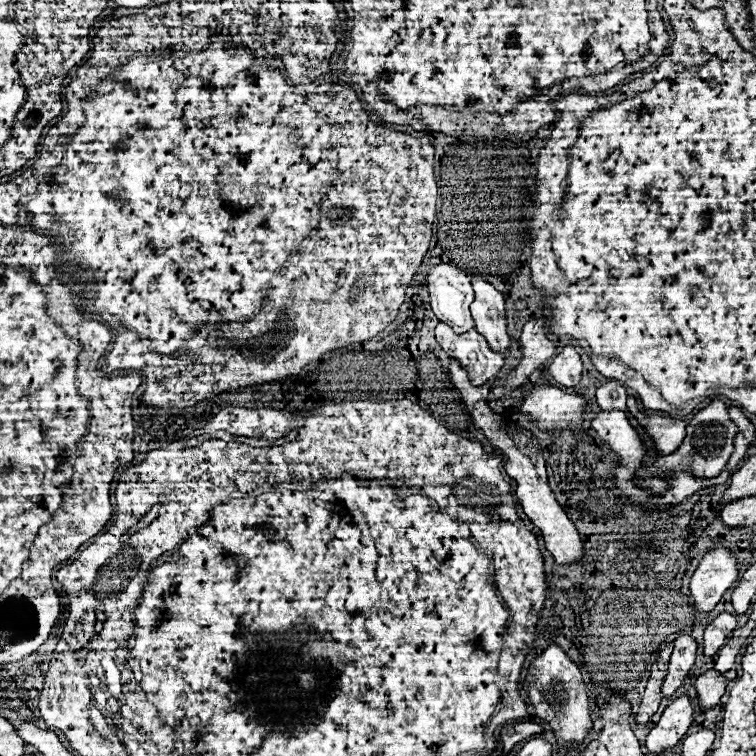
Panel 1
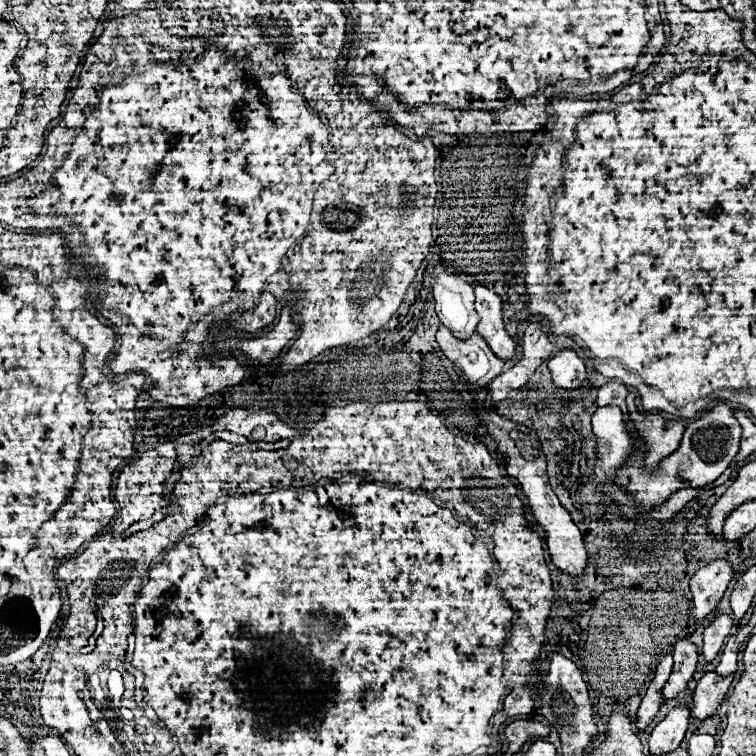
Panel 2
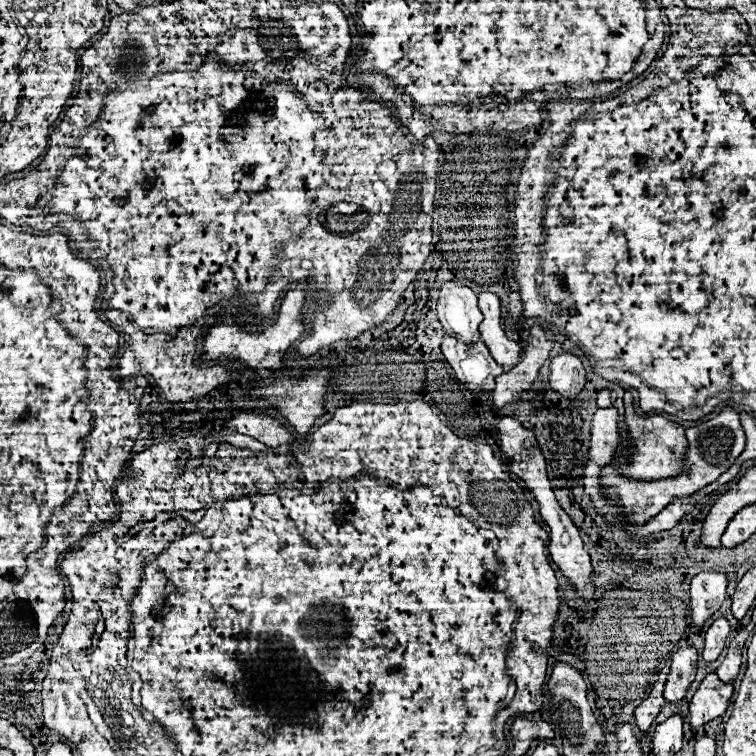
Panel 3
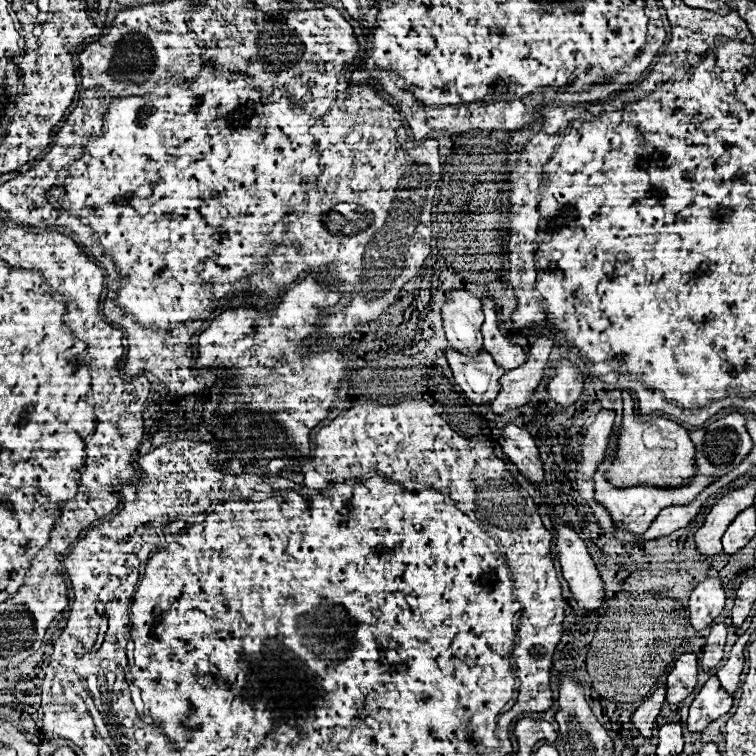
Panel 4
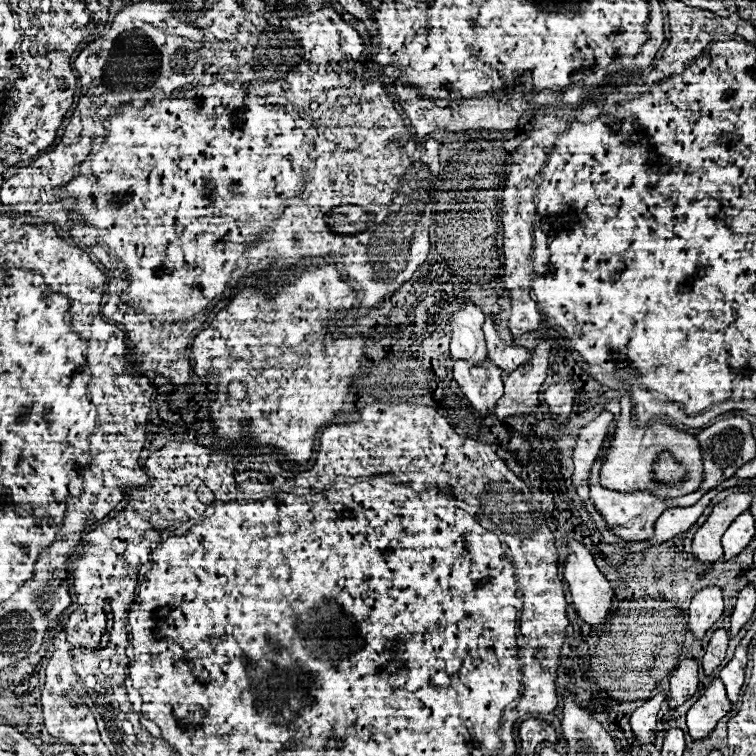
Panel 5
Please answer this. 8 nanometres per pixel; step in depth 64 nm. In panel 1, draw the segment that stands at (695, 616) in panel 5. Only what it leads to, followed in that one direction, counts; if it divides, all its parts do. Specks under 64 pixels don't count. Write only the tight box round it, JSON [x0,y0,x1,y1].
[690,538,738,612]

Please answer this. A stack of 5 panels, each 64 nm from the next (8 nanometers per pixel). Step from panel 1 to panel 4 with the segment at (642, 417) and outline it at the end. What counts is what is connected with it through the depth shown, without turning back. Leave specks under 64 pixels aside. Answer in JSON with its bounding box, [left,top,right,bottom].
[606,392,694,488]

